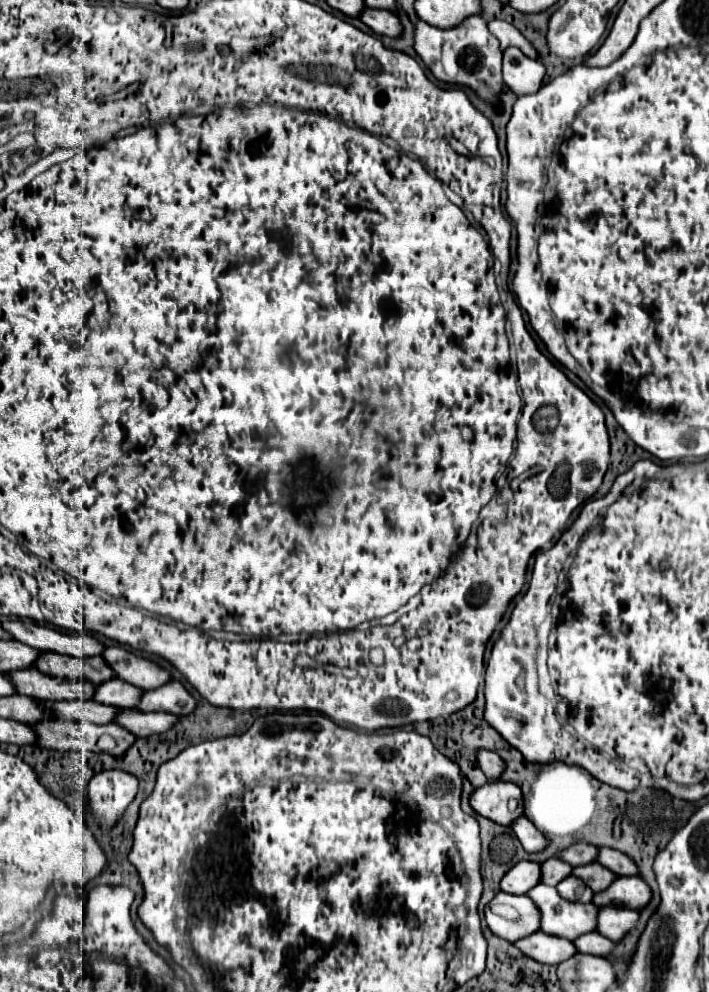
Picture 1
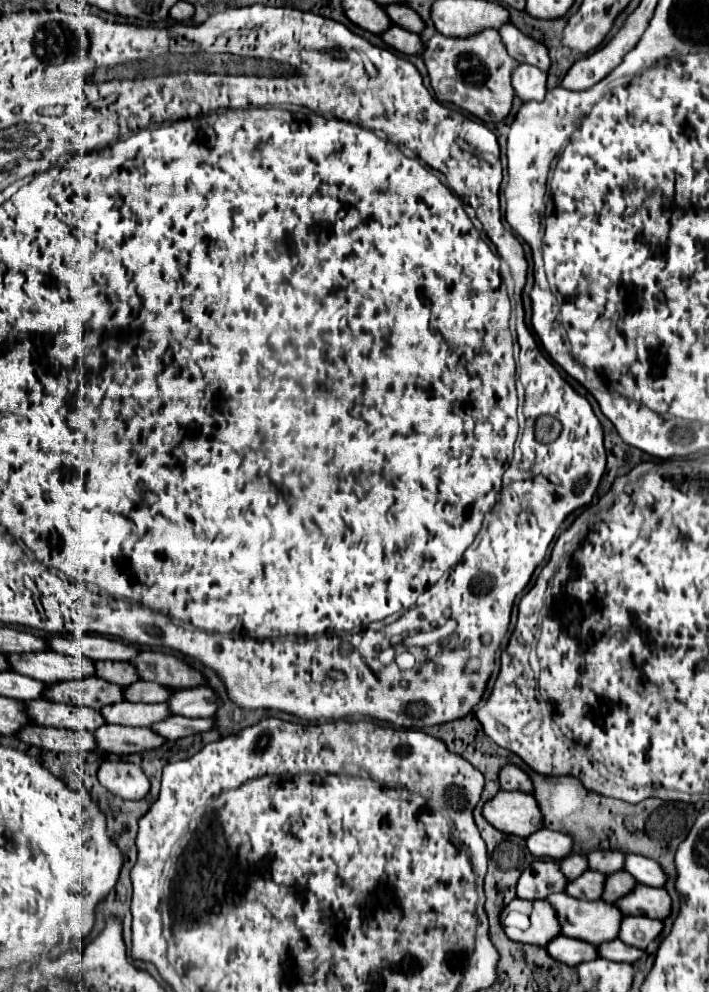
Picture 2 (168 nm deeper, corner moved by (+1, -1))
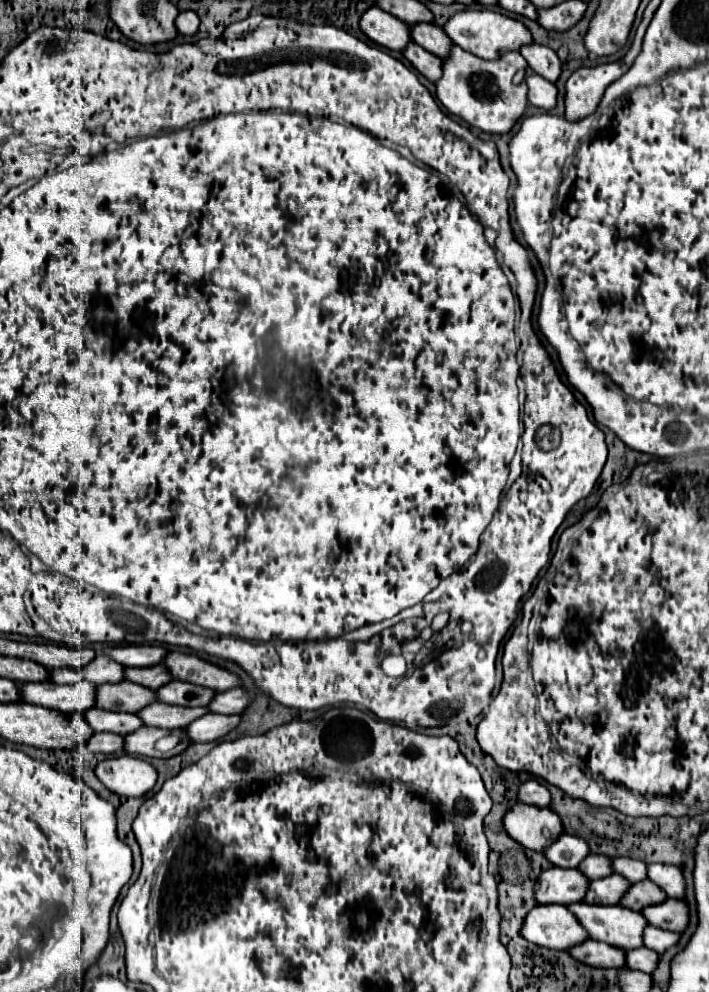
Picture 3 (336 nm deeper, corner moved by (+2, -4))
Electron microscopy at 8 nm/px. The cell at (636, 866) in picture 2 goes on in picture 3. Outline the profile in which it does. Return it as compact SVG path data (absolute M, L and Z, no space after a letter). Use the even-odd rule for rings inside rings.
M649 864L647 872L649 872L649 878L667 892L669 898L677 898L677 900L685 898L685 878L679 866Z

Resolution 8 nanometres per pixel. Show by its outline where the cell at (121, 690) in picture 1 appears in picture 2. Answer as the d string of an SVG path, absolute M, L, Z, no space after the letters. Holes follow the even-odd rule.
M136 681L130 687L122 689L124 701L130 703L162 703L170 693L172 689L160 687L156 683L144 683L144 681Z

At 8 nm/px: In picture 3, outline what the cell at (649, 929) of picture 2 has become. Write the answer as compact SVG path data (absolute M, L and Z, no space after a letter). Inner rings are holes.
M647 926L643 942L645 942L647 948L651 948L651 950L661 954L661 952L669 950L671 946L675 946L679 942L679 938L681 938L681 934L677 934L677 932L669 932L669 930L661 930L661 928L655 928L655 926Z

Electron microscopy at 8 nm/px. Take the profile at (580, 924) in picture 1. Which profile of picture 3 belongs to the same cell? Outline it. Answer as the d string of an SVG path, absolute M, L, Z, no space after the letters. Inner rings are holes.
M577 902L569 908L585 926L591 940L607 942L625 950L643 946L643 930L649 922L641 912L633 912L623 906L601 906L587 902Z

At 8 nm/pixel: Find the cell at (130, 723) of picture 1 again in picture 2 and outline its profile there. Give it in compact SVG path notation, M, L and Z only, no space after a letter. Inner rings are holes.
M170 715L158 723L154 723L150 729L158 735L162 735L164 739L180 739L186 735L194 735L200 731L208 731L214 725L214 719L188 719L182 715Z

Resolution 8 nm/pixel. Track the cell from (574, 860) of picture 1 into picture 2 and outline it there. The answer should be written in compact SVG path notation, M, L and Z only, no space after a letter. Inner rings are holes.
M592 851L592 853L586 855L586 859L588 859L590 869L606 875L606 873L622 869L624 855L620 851Z

